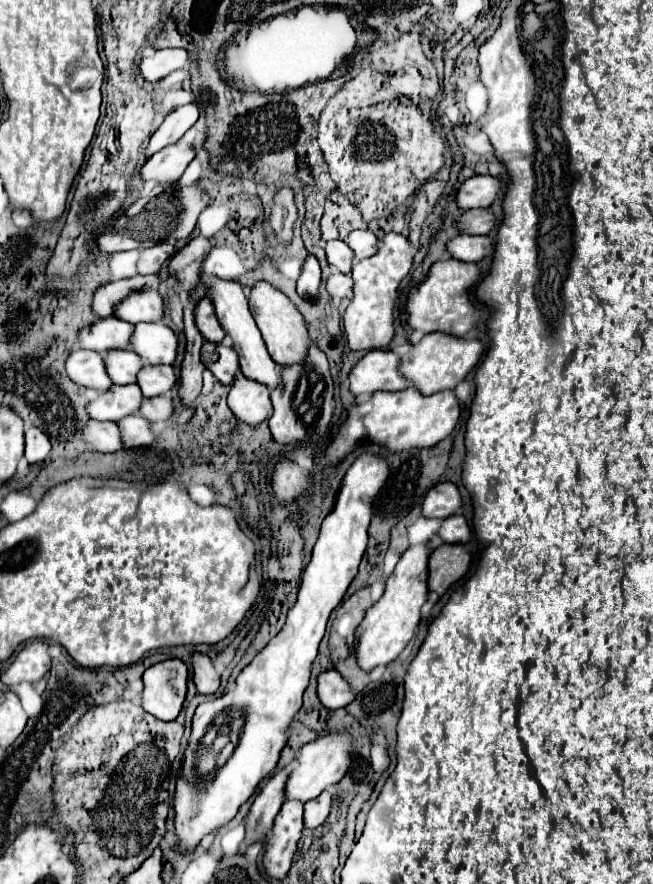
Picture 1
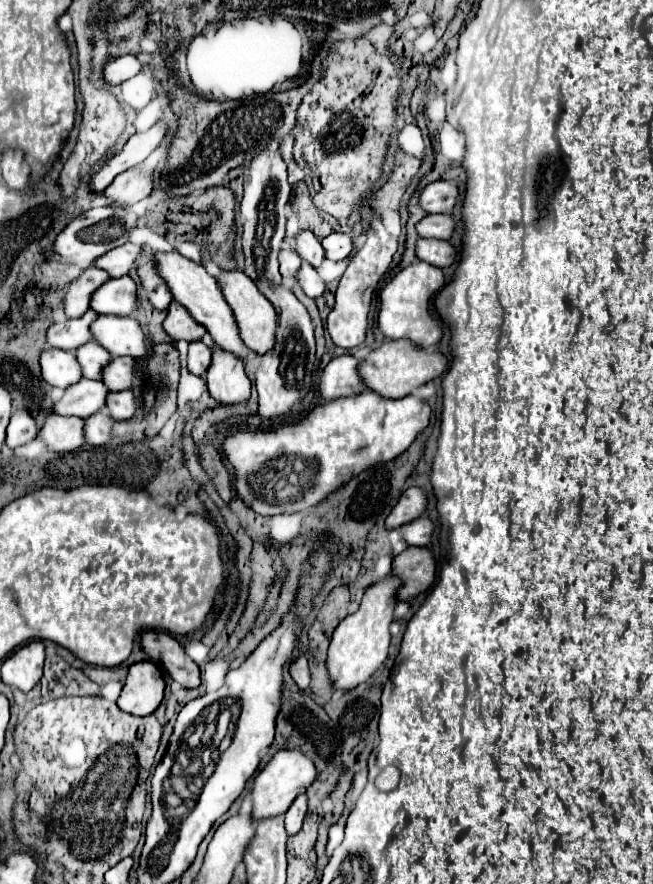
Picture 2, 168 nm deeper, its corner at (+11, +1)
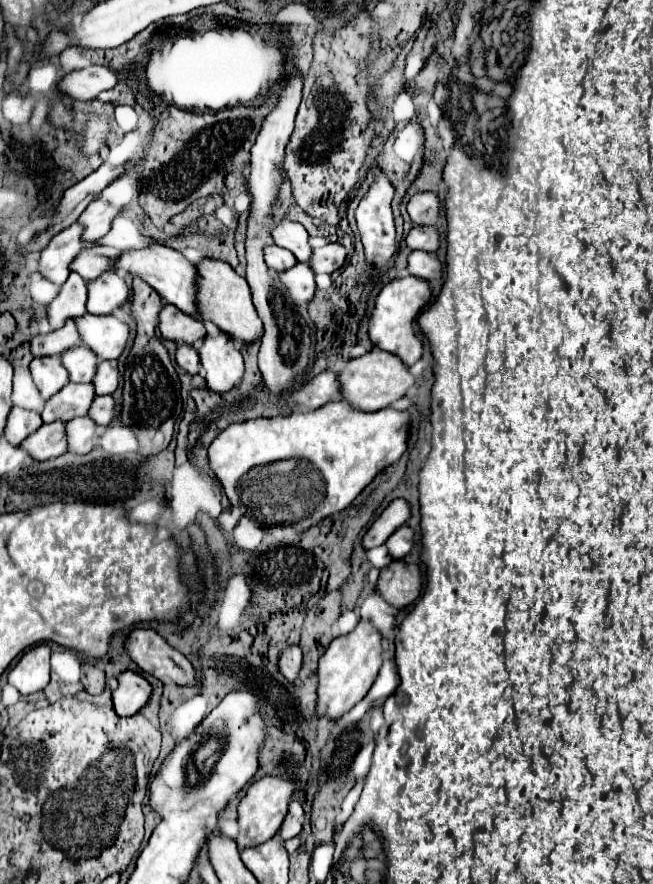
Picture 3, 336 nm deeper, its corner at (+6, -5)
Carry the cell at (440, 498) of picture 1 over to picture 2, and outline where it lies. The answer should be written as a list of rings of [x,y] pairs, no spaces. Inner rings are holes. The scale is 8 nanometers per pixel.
[[[411,486],[403,492],[401,500],[391,510],[389,518],[385,520],[385,526],[391,530],[391,528],[399,528],[403,524],[409,524],[411,520],[419,518],[425,510],[427,510],[427,492],[419,486]]]

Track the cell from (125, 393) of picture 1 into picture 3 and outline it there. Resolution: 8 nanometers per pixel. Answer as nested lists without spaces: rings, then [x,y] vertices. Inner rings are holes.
[[[68,384],[64,390],[56,392],[52,398],[46,400],[46,406],[42,410],[42,420],[44,422],[68,422],[76,416],[86,416],[88,406],[92,404],[94,398],[94,388],[92,384]]]

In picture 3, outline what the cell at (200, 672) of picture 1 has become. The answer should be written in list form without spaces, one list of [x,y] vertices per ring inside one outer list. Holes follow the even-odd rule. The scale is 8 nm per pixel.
[[[134,628],[124,642],[124,650],[140,670],[158,680],[170,678],[178,686],[194,684],[192,664],[152,628]]]

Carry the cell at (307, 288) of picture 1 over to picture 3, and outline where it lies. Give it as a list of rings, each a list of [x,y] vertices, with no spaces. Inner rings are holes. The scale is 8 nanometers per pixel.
[[[270,244],[270,246],[264,248],[264,262],[268,264],[268,268],[272,268],[276,272],[282,272],[282,270],[292,268],[296,264],[296,258],[288,250]]]

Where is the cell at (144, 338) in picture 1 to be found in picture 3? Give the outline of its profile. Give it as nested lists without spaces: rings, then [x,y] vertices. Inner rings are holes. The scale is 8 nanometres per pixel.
[[[84,314],[74,318],[80,340],[100,358],[100,360],[114,360],[122,354],[130,330],[124,322],[116,320],[114,316],[94,316]]]

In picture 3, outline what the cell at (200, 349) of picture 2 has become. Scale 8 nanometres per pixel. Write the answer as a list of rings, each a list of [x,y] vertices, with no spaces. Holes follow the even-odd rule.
[[[180,344],[176,348],[176,364],[180,368],[184,368],[188,374],[198,374],[198,368],[200,368],[200,358],[198,358],[198,352],[190,346],[190,344]]]

